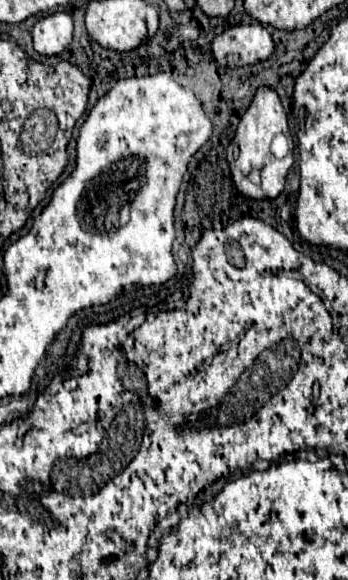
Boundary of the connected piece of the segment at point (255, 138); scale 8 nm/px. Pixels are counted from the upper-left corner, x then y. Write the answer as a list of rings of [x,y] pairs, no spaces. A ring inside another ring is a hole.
[[[261,86],[255,90],[249,108],[245,110],[245,114],[239,120],[235,138],[227,149],[226,158],[231,168],[231,174],[233,174],[233,180],[237,184],[237,190],[241,194],[245,194],[247,198],[275,198],[275,196],[279,196],[279,192],[285,186],[285,178],[293,164],[293,156],[287,154],[285,158],[279,160],[271,154],[271,140],[279,132],[283,132],[283,134],[289,132],[287,130],[287,114],[283,110],[279,94],[269,86]],[[234,146],[239,148],[237,158],[233,155]]]

